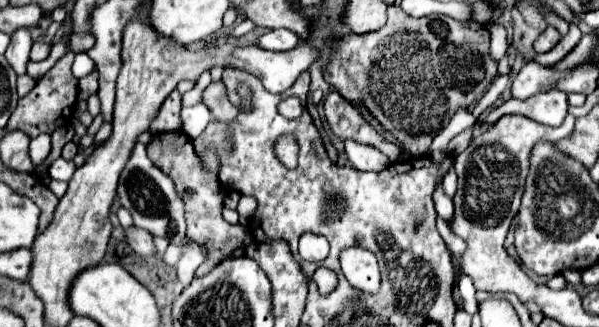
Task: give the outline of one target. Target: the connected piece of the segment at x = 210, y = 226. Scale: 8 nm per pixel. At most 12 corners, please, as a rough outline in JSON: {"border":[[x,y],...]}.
{"border":[[186,134],[154,136],[148,156],[174,180],[188,236],[210,248],[204,276],[242,246],[222,218],[222,186]]}

